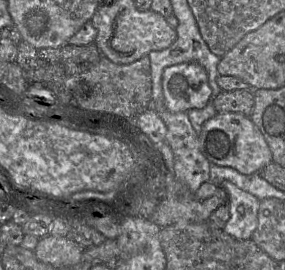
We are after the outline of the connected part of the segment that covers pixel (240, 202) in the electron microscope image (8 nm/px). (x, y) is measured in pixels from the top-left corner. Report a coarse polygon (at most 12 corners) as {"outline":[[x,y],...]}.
{"outline":[[227,180],[230,218],[223,231],[251,239],[260,200]]}

